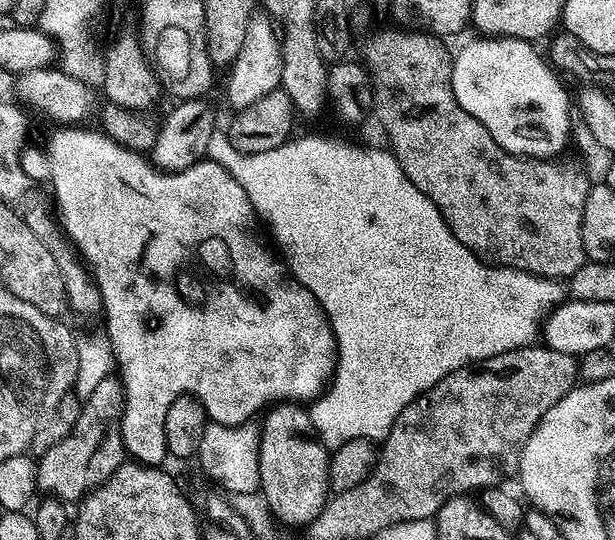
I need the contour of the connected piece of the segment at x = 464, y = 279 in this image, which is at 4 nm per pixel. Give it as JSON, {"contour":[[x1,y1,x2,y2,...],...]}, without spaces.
{"contour":[[216,131,216,132,214,132,214,134,213,134,213,135,212,135,212,140,211,140,211,141,209,141,209,142,208,142,208,151,207,151,207,152,206,152,206,157,207,157,207,158,209,158,209,160,211,160,211,161,214,161,214,162,215,162,215,163,216,163,216,164,218,164,218,165,219,165,219,166,220,166,220,167,224,167,224,171,228,171,228,175,232,175,232,179,236,179,236,183,240,183,240,187,244,187,244,191,245,191,245,192,246,192,246,194,247,194,247,195,248,195,248,199,249,199,249,200,250,200,250,202,251,202,251,203,252,203,252,207,253,207,253,208,254,208,254,212,255,212,255,214,257,214,257,216,258,216,258,217,259,217,259,218,261,218,261,220,262,220,262,217,263,217,263,219,264,219,264,220,266,220,266,221,267,221,267,223,268,223,268,224,270,224,270,229,271,229,271,231,272,231,272,232,274,232,274,237,275,237,275,239,276,239,276,240,278,240,278,241,279,241,279,243,280,243,280,244,282,244,282,245,283,245,283,247,284,247,284,248,286,248,286,249,287,249,287,251,288,251,288,252,290,252,290,253,294,253,294,254,292,254,292,255,291,255,291,257,290,257,290,261,289,261,289,260,288,260,288,268,289,268,289,270,290,270,290,272,291,272,291,273,293,273,293,275,294,275,294,278,296,278,296,279,297,279,297,280,298,280,298,282,300,282,300,284,301,284,301,285,303,285,303,287,304,287,304,288,306,288,306,289,307,289,307,290,308,290,308,291,312,291,312,295,313,295,313,296,314,296,314,297,315,297,315,298,316,298,316,299,317,299,317,300,318,300,318,306,320,306,320,308,321,308,321,309,323,309,323,310,324,310,324,311,325,311,325,312,326,312,326,318,327,318,327,319,328,319,328,323,329,323,329,324,330,324,330,326,331,326,331,327,332,327,332,331,333,331,333,332,334,332,334,345,335,345,335,347,336,347,336,348,338,348,338,360,337,360,337,361,335,361,335,363,334,363,334,376,333,376,333,377,331,377,331,378,330,378,330,380,329,380,329,382,328,382,328,384,327,384,327,386,326,386,326,388,325,388,325,390,324,390,324,392,323,392,323,393,322,393,322,394,321,394,321,395,319,395,319,396,317,396,317,397,315,397,315,398,313,398,313,401,312,401,312,404,311,404,311,405,310,405,310,406,309,406,309,410,310,410,310,418,311,418,311,419,312,419,312,423,313,423,313,424,314,424,314,431,315,431,315,433,317,433,317,435,318,435,318,439,319,439,319,441,321,441,321,442,322,442,322,444,323,444,323,445,325,445,325,446,326,446,326,448,327,448,327,450,330,450,330,451,333,451,333,450,336,450,336,449,338,449,338,448,339,448,339,447,341,447,341,445,342,445,342,444,344,444,344,443,348,443,348,441,349,441,349,440,352,440,352,439,360,439,360,438,361,438,361,437,363,437,363,439,364,439,364,440,368,440,368,441,370,441,370,442,371,442,371,443,381,443,381,442,383,442,383,441,385,441,385,439,386,439,386,436,387,436,387,435,388,435,388,431,392,431,392,423,393,423,393,422,394,422,394,420,395,420,395,419,396,419,396,418,397,418,397,417,398,417,398,416,399,416,399,415,400,415,400,411,404,411,404,407,408,407,408,403,412,403,412,402,413,402,413,401,415,401,415,400,416,400,416,398,418,398,418,396,419,396,419,395,420,395,420,394,421,394,421,393,423,393,423,392,424,392,424,391,428,391,428,390,429,390,429,389,430,389,430,388,432,388,432,386,434,386,434,385,435,385,435,384,436,384,436,383,440,383,440,379,444,379,444,375,448,375,448,374,449,374,449,373,451,373,451,372,452,372,452,371,456,371,456,370,457,370,457,369,464,369,464,368,466,368,466,366,467,366,467,365,476,365,476,364,478,364,478,362,479,362,479,361,483,361,483,360,484,360,484,359,492,359,492,358,493,358,493,357,495,357,495,356,496,356,496,355,500,355,500,354,501,354,501,353,507,353,507,352,508,352,508,351,512,351,512,350,513,350,513,349,525,349,525,348,527,348,527,346,529,346,529,345,530,345,530,344,531,344,531,342,533,342,533,341,534,341,534,340,535,340,535,337,536,337,536,333,535,333,535,330,534,330,534,333,533,333,533,331,532,331,532,330,530,330,530,329,522,329,522,321,523,321,523,323,524,323,524,324,526,324,526,325,530,325,530,324,532,324,532,323,533,323,533,321,538,321,538,320,539,320,539,321,538,321,538,322,541,322,541,321,542,321,542,320,543,320,543,318,545,318,545,317,546,317,546,316,547,316,547,313,548,313,548,312,549,312,549,311,550,311,550,310,551,310,551,309,553,309,553,308,554,308,554,306,555,306,555,305,561,305,561,304,562,304,562,302,563,302,563,301,565,301,565,300,567,300,567,297,568,297,568,289,567,289,567,286,566,286,566,285,565,285,565,284,563,284,563,282,562,282,562,281,561,281,561,280,558,280,558,279,555,279,555,278,552,278,552,277,537,277,537,276,536,276,536,275,532,275,532,274,531,274,531,273,521,273,521,271,519,271,519,270,518,270,518,269,508,269,508,268,505,268,505,267,499,267,499,266,496,266,496,265,492,265,492,264,489,264,489,263,487,263,487,262,485,262,485,261,483,261,483,260,482,260,482,258,481,258,481,257,478,257,478,256,476,256,476,255,475,255,475,253,473,253,473,252,472,252,472,250,470,250,470,249,469,249,469,248,468,248,468,247,464,247,464,243,460,243,460,239,456,239,456,235,452,235,452,231,451,231,451,230,450,230,450,228,449,228,449,227,448,227,448,223,447,223,447,222,446,222,446,221,445,221,445,219,443,219,443,218,442,218,442,216,441,216,441,215,440,215,440,211,439,211,439,210,438,210,438,208,437,208,437,207,436,207,436,203,432,203,432,199,428,199,428,195,424,195,424,191,420,191,420,187,416,187,416,183,412,183,412,182,411,182,411,181,409,181,409,179,407,179,407,177,406,177,406,176,405,176,405,175,404,175,404,171,403,171,403,170,402,170,402,168,401,168,401,167,400,167,400,163,399,163,399,162,398,162,398,161,397,161,397,159,395,159,395,158,394,158,394,154,393,154,393,153,391,153,391,152,389,152,389,151,387,151,387,150,386,150,386,149,385,149,385,148,382,148,382,149,383,149,383,150,382,150,382,149,368,149,368,150,366,150,366,149,352,149,352,148,351,148,351,147,350,147,350,146,348,146,348,145,340,145,340,144,339,144,339,143,338,143,338,142,336,142,336,141,325,141,325,139,324,139,324,138,322,138,322,137,298,137,298,138,297,138,297,137,298,137,298,136,295,136,295,137,294,137,294,138,293,138,293,139,291,139,291,140,288,140,288,141,285,141,285,143,283,143,283,145,281,145,281,146,280,146,280,147,272,147,272,151,260,151,260,152,259,152,259,153,241,153,241,152,240,152,240,151,239,151,239,150,238,150,238,149,237,149,237,148,236,148,236,147,232,147,232,143,231,143,231,142,230,142,230,138,229,138,229,136,227,136,227,134,226,134,226,133,225,133,225,132,222,132,222,131]]}

